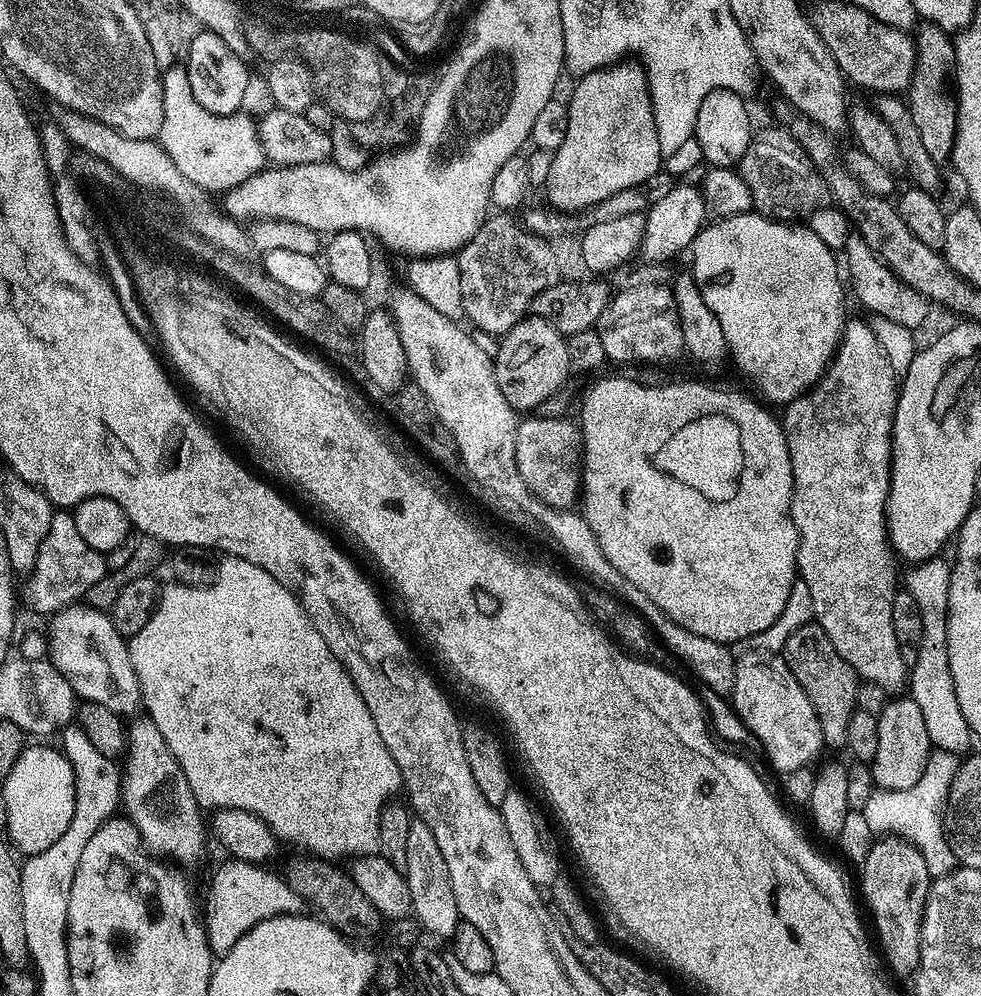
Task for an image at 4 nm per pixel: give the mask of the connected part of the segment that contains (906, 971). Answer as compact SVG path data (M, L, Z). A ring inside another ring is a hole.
M884 834L873 839L870 854L862 866L860 888L876 923L876 936L884 947L888 964L900 976L911 977L920 965L920 939L924 907L928 901L930 877L926 858L911 841L900 835Z

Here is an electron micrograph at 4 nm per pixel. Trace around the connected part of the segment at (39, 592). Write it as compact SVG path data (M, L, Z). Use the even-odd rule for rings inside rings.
M53 511L48 536L40 547L36 567L30 576L32 600L37 610L55 614L64 608L71 608L87 597L90 586L97 584L105 571L105 553L90 550L90 546L86 546L85 540L78 534L78 526L74 526L71 511Z

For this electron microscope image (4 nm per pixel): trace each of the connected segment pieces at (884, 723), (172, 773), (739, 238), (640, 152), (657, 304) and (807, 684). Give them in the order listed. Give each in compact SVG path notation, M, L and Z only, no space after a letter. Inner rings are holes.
M904 694L901 700L890 701L878 712L877 744L877 753L870 763L877 789L910 790L910 786L915 786L918 778L922 778L922 770L926 770L926 762L931 758L934 749L930 742L930 734L926 734L926 721L922 718L922 709L918 707L918 702L912 700L911 695Z
M151 718L135 719L128 728L128 746L126 761L122 766L122 808L127 819L140 831L140 839L153 853L161 857L173 856L176 860L196 860L204 848L204 832L206 836L206 820L203 820L202 809L190 790L190 782L186 782L186 774L182 774L182 766L170 754L170 746L158 734L158 726L154 726Z
M745 214L705 223L694 238L690 255L692 255L691 274L698 282L698 290L702 290L702 298L706 302L706 306L710 306L710 310L714 310L714 318L718 318L718 322L722 326L722 334L726 334L726 346L730 360L733 360L764 391L763 399L765 401L773 400L774 403L780 404L779 406L786 406L791 400L797 400L803 392L807 392L809 388L815 386L836 354L836 348L840 344L840 333L843 332L846 323L846 315L844 316L846 284L842 279L841 265L838 260L838 265L836 265L836 260L832 257L835 256L833 249L828 248L826 242L821 242L818 234L811 232L807 226L793 226L788 222L769 220L768 217L759 214Z
M624 58L605 68L583 73L572 88L572 97L567 97L568 125L562 142L552 153L549 180L546 185L548 200L553 209L561 213L580 212L593 208L602 198L618 194L618 190L630 190L647 185L651 176L662 168L662 157L658 146L658 130L654 122L652 95L648 89L648 74L643 63Z
M667 283L665 284L640 284L637 288L628 288L625 292L620 292L611 297L606 306L606 310L600 316L598 331L602 338L602 347L605 348L608 360L614 362L617 360L620 364L648 364L651 360L672 360L676 355L684 352L684 339L682 338L682 326L678 322L678 310L676 305L672 303L672 289Z
M815 622L794 630L794 634L786 638L782 655L794 678L798 678L798 686L802 686L806 698L810 698L810 706L814 706L825 745L829 749L843 749L847 742L847 726L851 716L858 710L856 671L852 669L850 662L846 662L846 658L842 658L842 654L838 654L838 650L834 650L834 642L830 642L826 630L822 630L822 626Z

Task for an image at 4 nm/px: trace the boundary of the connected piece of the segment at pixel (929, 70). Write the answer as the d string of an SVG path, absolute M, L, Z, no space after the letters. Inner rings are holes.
M925 23L920 33L915 33L916 70L912 75L911 86L906 93L906 103L918 126L924 149L934 162L944 166L951 161L956 127L958 126L958 93L954 87L956 71L956 45L953 37L938 26Z

